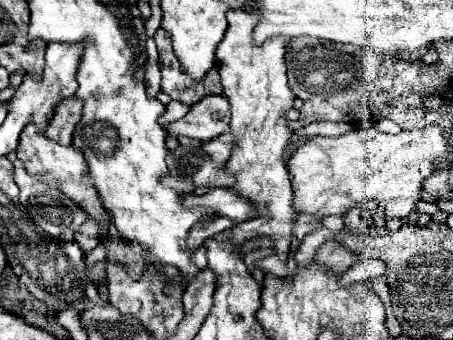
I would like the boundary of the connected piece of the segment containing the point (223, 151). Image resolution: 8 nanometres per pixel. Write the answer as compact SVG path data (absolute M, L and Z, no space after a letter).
M226 132L226 134L220 134L218 138L206 142L206 144L202 146L202 150L204 150L204 154L208 154L208 156L210 156L212 160L216 160L218 164L224 164L224 162L228 160L228 156L232 154L232 142L234 142L232 134Z

